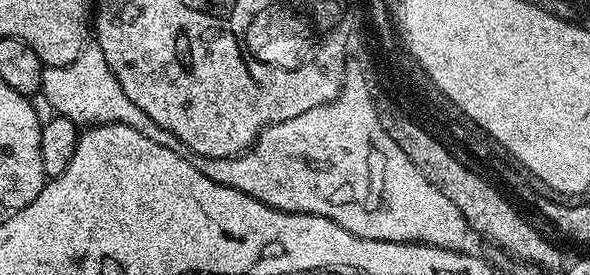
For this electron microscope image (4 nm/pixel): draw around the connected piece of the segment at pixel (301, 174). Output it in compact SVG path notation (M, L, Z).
M349 61L344 67L344 86L334 101L292 120L275 122L268 126L253 142L249 150L234 158L196 158L196 167L210 180L226 188L246 192L262 204L291 214L322 216L359 238L379 242L424 242L447 250L471 251L474 231L466 216L447 196L442 196L414 164L390 140L386 128L382 128L376 111L376 100L365 78L365 68L359 61Z

